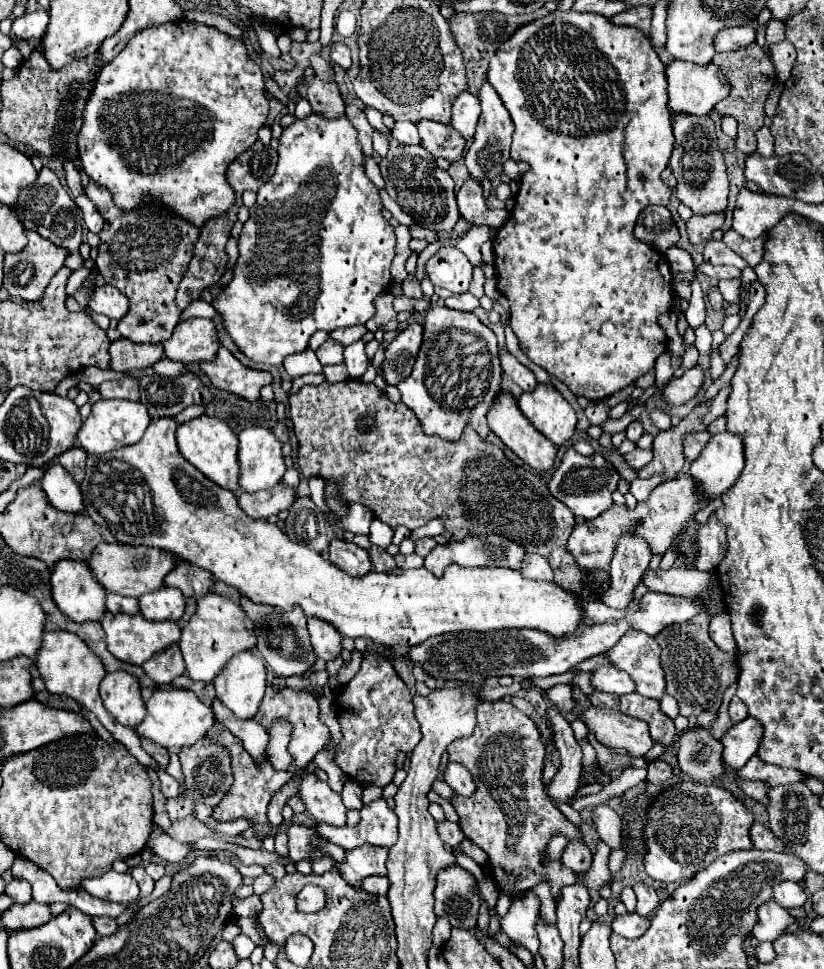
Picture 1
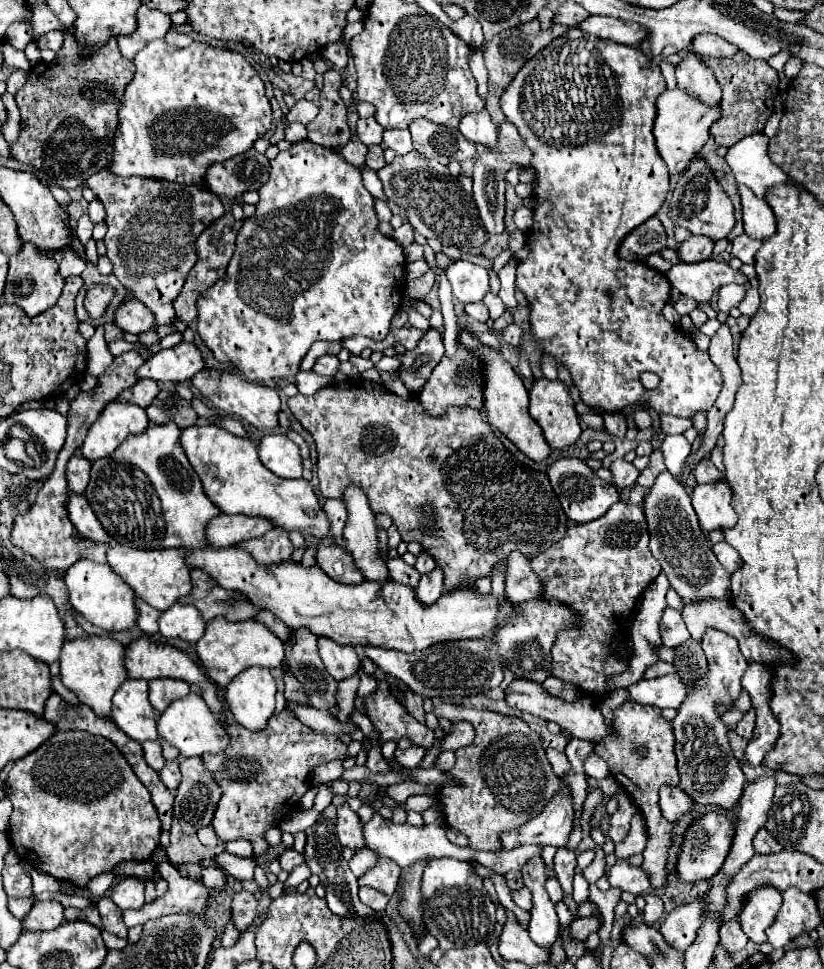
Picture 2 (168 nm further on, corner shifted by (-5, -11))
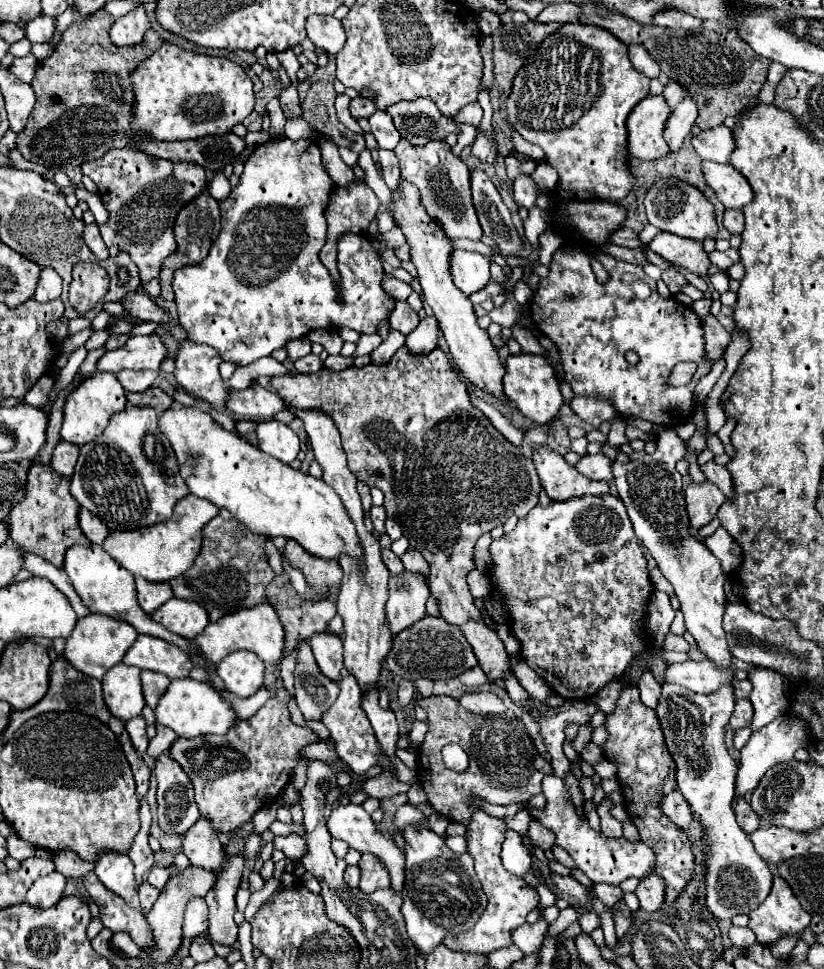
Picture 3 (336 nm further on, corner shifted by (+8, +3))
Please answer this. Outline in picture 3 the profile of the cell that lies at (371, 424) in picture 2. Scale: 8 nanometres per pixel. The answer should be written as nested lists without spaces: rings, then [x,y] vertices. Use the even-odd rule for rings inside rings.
[[[402,347],[394,353],[390,363],[382,367],[372,363],[366,367],[348,367],[344,371],[322,367],[318,373],[310,375],[272,377],[272,385],[292,409],[318,409],[336,423],[344,453],[348,457],[348,467],[358,477],[358,481],[366,483],[368,487],[378,487],[384,493],[384,507],[388,517],[402,527],[410,545],[418,549],[428,561],[428,587],[430,595],[438,601],[440,617],[464,633],[486,677],[502,685],[504,677],[514,673],[512,663],[498,635],[482,621],[466,577],[472,569],[476,569],[474,545],[478,537],[498,525],[504,525],[510,515],[524,519],[530,509],[538,505],[540,481],[532,459],[524,457],[516,445],[512,445],[500,431],[494,429],[484,413],[470,405],[466,385],[456,377],[456,373],[452,373],[448,357],[442,349],[434,349],[426,355],[410,355],[406,347]],[[320,397],[326,397],[326,401],[320,403]]]

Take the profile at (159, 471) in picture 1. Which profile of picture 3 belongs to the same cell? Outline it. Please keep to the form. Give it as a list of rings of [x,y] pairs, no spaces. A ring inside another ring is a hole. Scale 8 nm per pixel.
[[[130,405],[124,411],[114,413],[104,433],[96,437],[96,441],[90,441],[88,445],[80,447],[80,457],[72,475],[70,493],[82,507],[92,511],[110,531],[140,529],[140,527],[150,527],[154,523],[168,521],[174,513],[176,503],[182,497],[186,497],[190,491],[178,473],[178,461],[170,441],[158,429],[156,409],[148,409],[148,407],[136,409]]]

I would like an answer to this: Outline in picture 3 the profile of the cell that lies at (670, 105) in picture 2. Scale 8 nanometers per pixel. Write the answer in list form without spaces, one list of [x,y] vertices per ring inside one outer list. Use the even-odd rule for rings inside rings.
[[[648,95],[642,99],[628,117],[628,151],[630,157],[658,159],[668,155],[664,139],[666,121],[672,115],[664,95]]]

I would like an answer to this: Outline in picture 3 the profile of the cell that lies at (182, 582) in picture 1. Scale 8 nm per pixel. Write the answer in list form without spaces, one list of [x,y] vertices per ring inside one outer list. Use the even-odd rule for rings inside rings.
[[[224,509],[205,526],[202,536],[202,549],[194,565],[170,581],[174,597],[196,601],[208,611],[210,621],[218,621],[228,613],[262,603],[264,589],[274,579],[274,571],[268,565],[268,555],[264,549],[268,537],[250,533],[246,525],[240,525],[240,521]]]

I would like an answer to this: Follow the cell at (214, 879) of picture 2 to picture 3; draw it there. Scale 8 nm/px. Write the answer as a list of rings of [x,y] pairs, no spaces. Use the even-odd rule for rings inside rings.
[[[200,817],[186,833],[184,837],[184,845],[182,845],[182,853],[190,859],[192,867],[200,867],[206,871],[212,871],[216,875],[216,883],[214,887],[206,893],[206,903],[210,907],[210,917],[208,917],[208,935],[212,937],[212,941],[216,943],[224,943],[230,945],[236,941],[238,935],[238,925],[234,923],[234,913],[236,913],[236,903],[234,903],[234,895],[238,891],[240,885],[240,877],[242,877],[242,869],[244,869],[244,859],[240,855],[226,855],[226,851],[222,849],[222,843],[218,841],[216,833],[212,833],[212,827],[208,825],[206,817]]]

